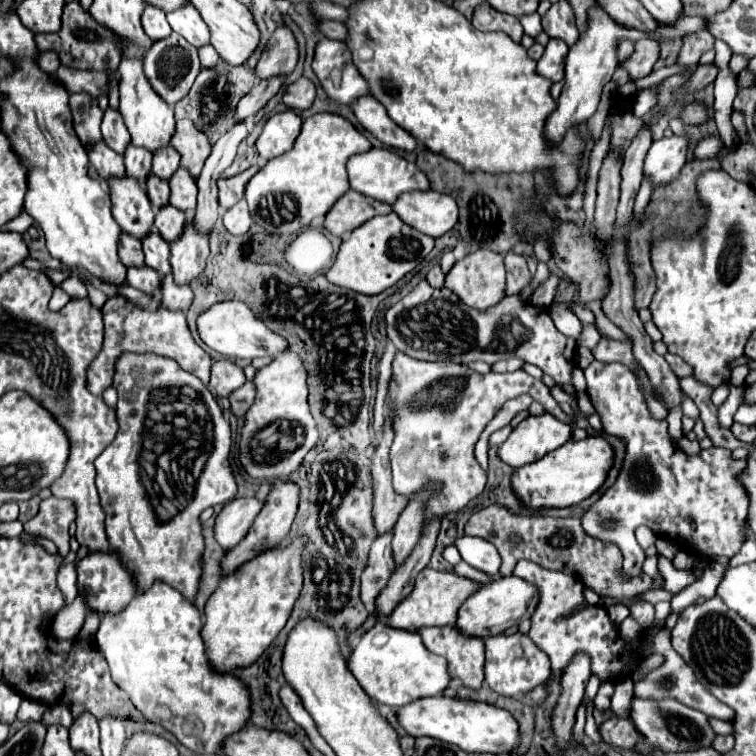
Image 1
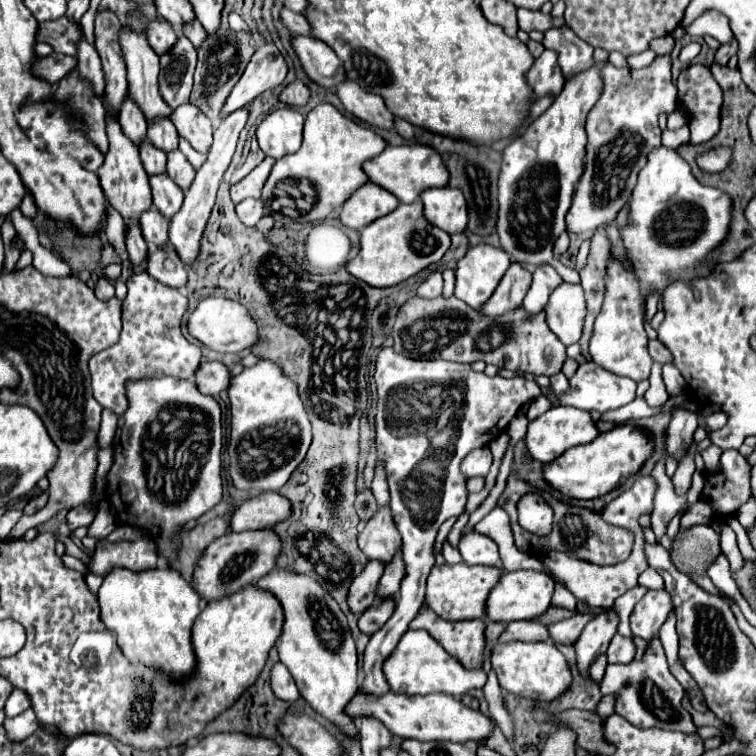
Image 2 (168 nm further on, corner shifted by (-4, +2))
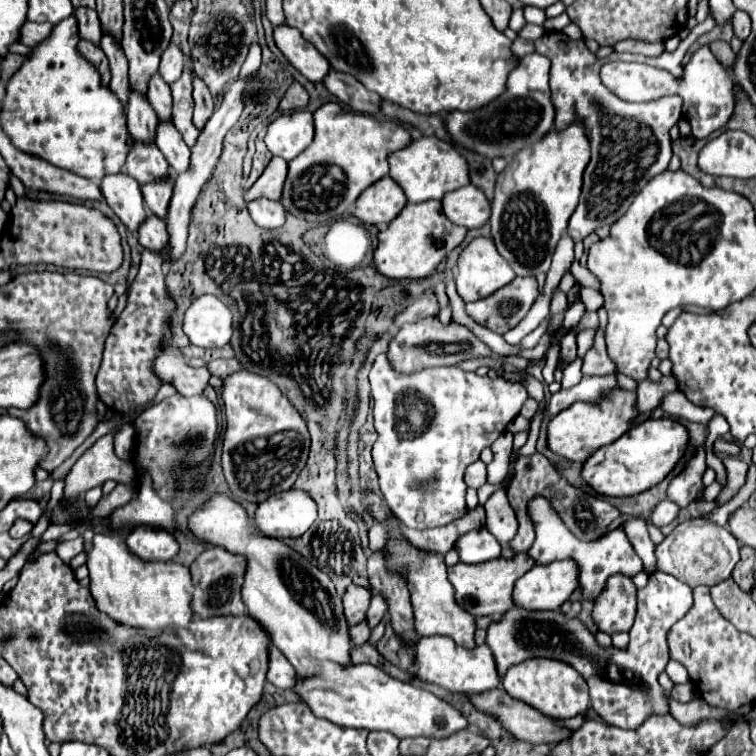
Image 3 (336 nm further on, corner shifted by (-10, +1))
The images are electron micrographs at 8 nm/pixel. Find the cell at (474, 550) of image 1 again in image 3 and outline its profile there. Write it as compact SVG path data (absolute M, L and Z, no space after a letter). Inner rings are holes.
M485 527L461 535L453 549L459 553L463 563L483 563L501 555L499 541L495 541L495 537Z

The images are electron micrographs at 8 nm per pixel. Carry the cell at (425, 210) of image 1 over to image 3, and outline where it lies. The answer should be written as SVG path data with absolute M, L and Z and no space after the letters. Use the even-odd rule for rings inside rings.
M465 185L463 189L451 191L443 197L443 213L455 223L467 229L483 227L489 221L491 203L475 185Z

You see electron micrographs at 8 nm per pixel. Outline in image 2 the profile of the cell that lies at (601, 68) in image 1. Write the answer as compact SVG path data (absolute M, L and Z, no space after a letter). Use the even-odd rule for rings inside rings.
M595 48L593 53L593 68L569 76L565 80L563 92L555 98L549 110L545 110L527 130L525 134L511 142L503 150L503 166L499 176L499 220L497 220L497 234L501 238L503 250L519 264L545 264L553 260L553 244L559 238L559 234L565 230L565 214L571 206L571 198L575 192L575 182L583 174L583 156L585 156L585 118L589 110L595 106L595 102L601 96L603 80L601 80L601 64L609 62L609 54L602 48Z

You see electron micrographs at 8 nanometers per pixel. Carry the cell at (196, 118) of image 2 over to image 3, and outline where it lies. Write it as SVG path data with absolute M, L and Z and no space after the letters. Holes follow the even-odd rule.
M191 73L191 79L193 79L193 99L195 99L193 123L197 129L203 129L203 125L213 115L215 99L213 99L211 91L207 89L207 85L203 85L203 81L199 81L199 77L195 77L195 73Z

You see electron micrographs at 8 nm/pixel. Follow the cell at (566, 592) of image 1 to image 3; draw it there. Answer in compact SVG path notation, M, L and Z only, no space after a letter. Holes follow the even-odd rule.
M497 489L485 503L485 511L487 511L487 521L485 527L489 533L493 533L497 537L497 541L503 547L503 557L513 557L515 553L509 549L509 541L515 537L517 533L517 519L515 513L507 501L505 491Z

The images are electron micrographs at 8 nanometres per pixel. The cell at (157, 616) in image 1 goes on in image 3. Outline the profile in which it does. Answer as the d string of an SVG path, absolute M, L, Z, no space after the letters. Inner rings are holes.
M119 533L113 535L95 535L91 539L91 549L85 549L87 569L89 569L89 591L95 597L97 607L107 613L111 619L131 625L131 627L187 627L193 619L191 613L191 575L189 569L181 563L167 561L141 561L133 557L127 549L125 537Z

